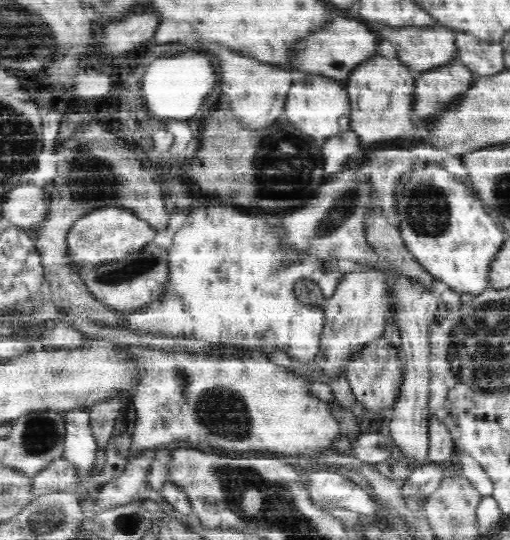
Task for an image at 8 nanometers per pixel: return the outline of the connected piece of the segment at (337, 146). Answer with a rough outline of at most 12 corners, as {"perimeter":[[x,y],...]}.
{"perimeter":[[351,132],[327,138],[320,148],[325,174],[341,170],[357,146]]}

